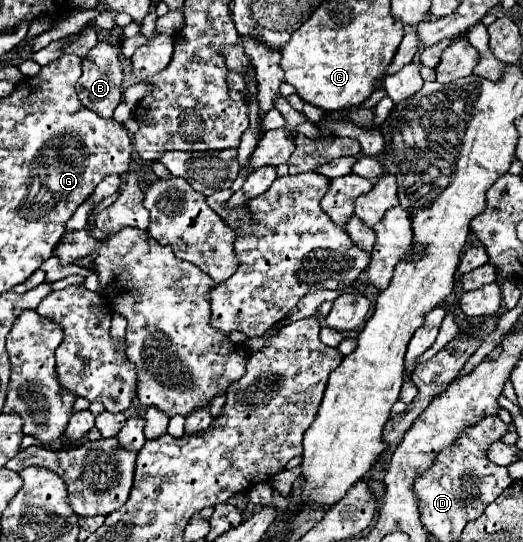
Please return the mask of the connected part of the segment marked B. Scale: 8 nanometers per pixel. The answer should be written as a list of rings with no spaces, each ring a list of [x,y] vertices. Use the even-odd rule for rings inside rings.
[[[105,36],[101,38],[95,48],[91,48],[91,52],[83,58],[81,64],[81,78],[75,84],[75,92],[81,100],[81,104],[93,112],[97,112],[99,116],[113,116],[113,110],[119,106],[121,102],[121,88],[123,88],[123,70],[121,70],[121,62],[119,62],[119,44]]]

